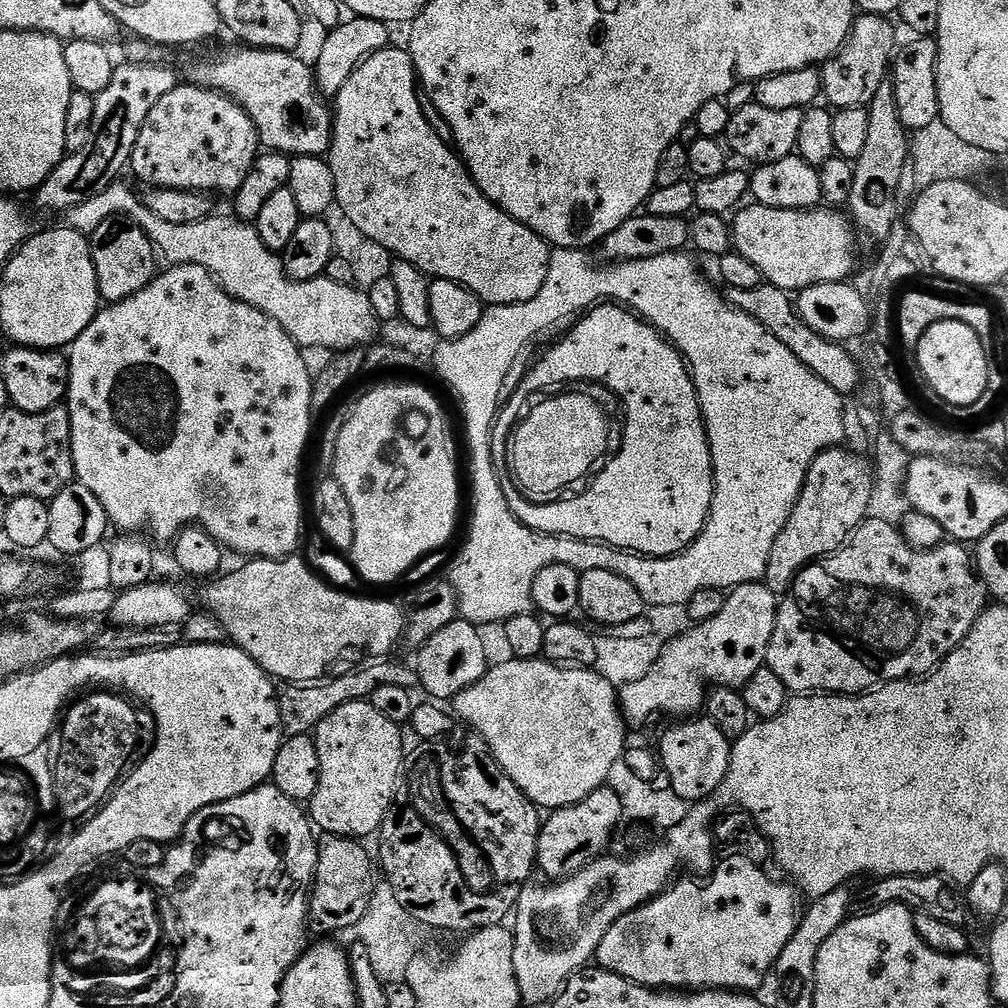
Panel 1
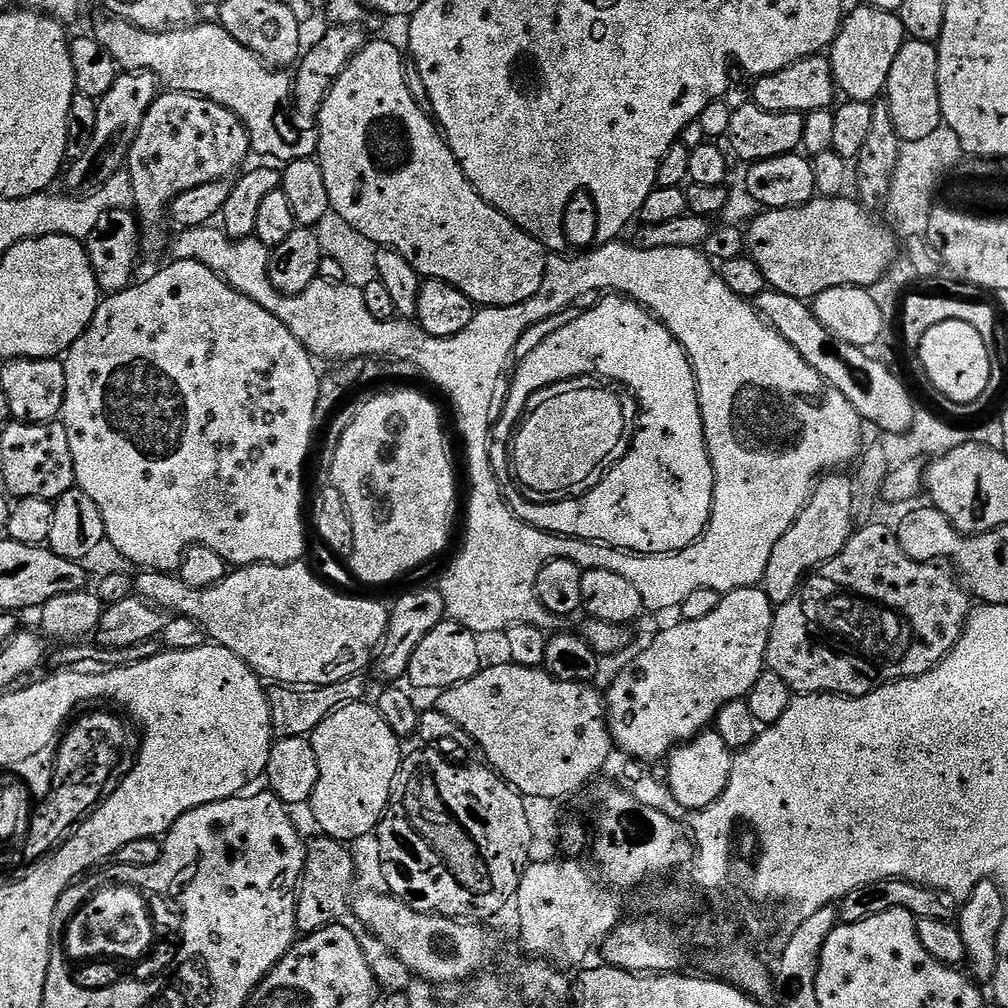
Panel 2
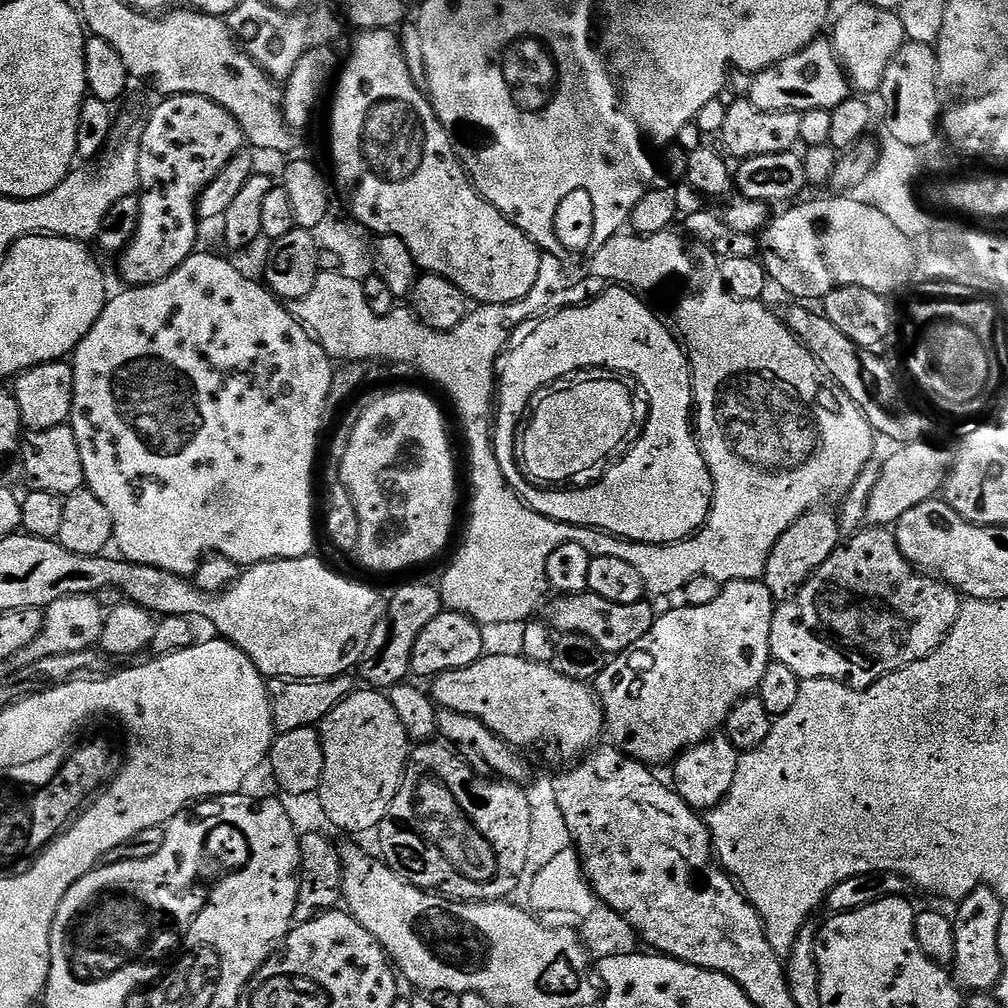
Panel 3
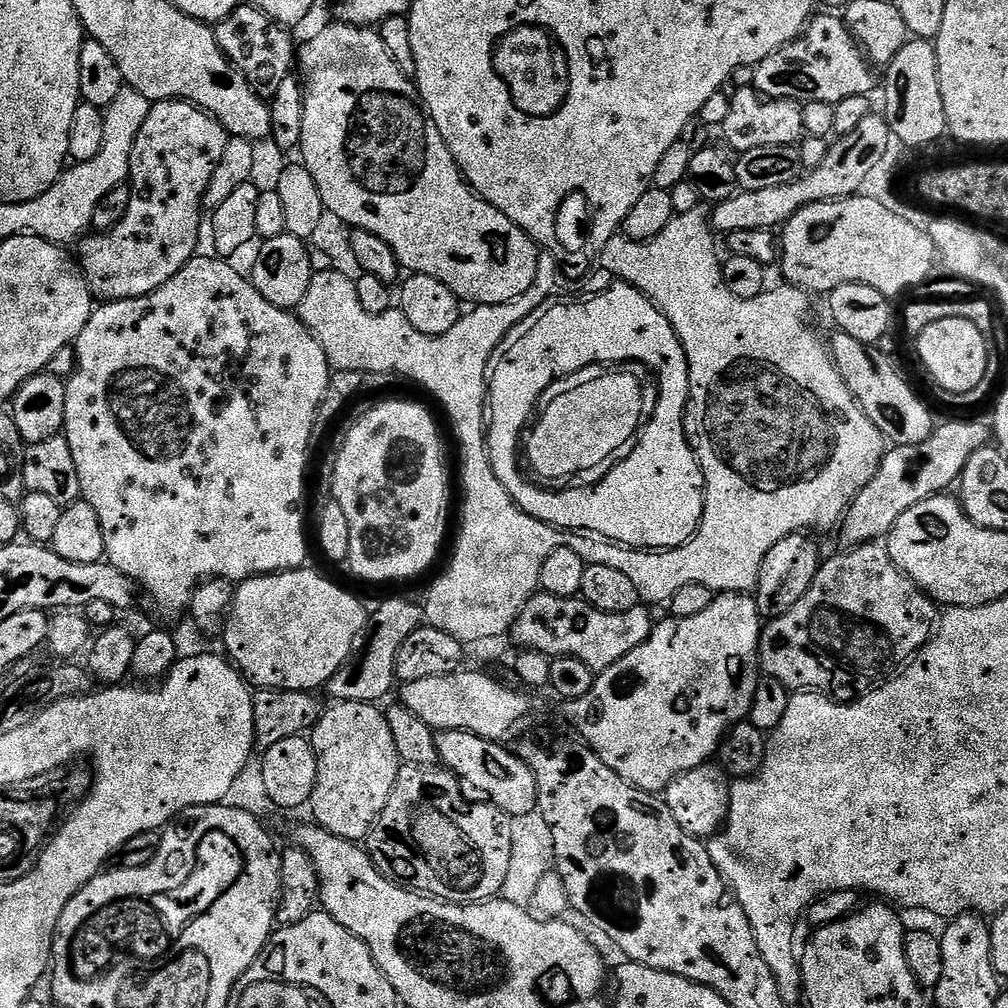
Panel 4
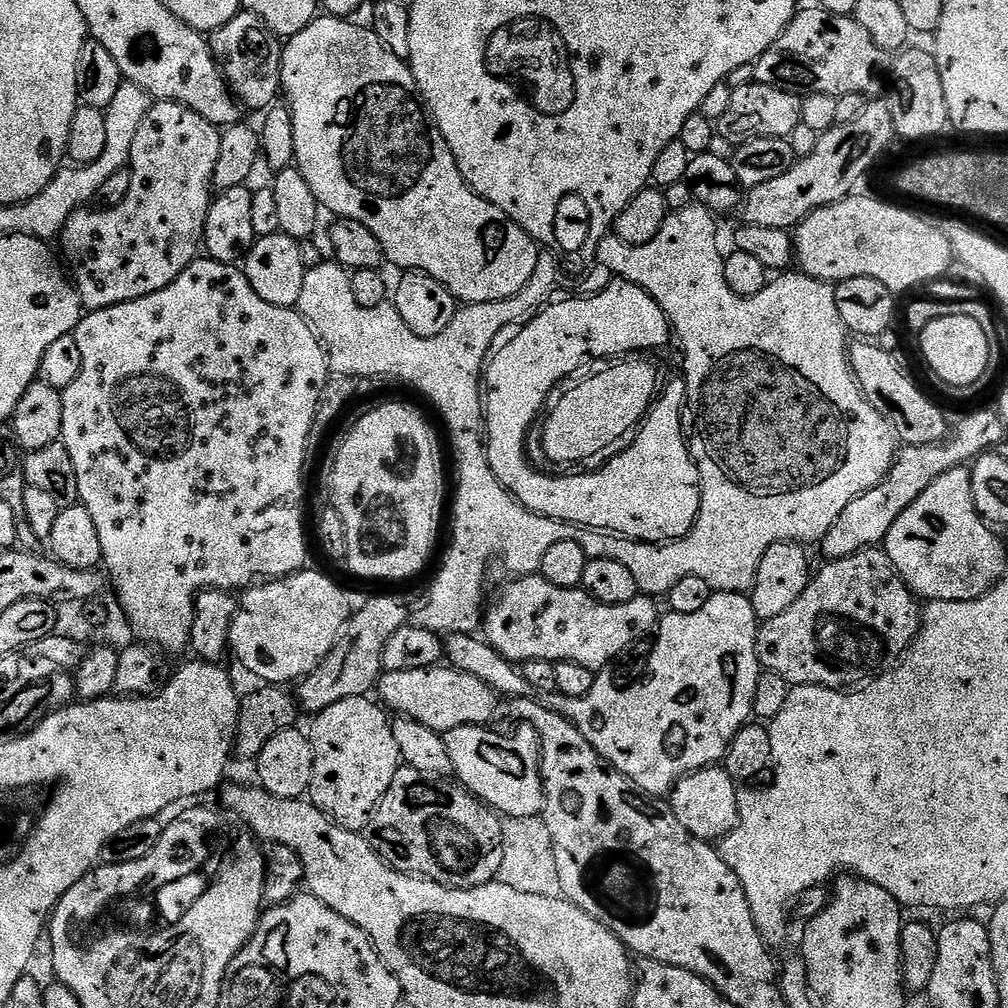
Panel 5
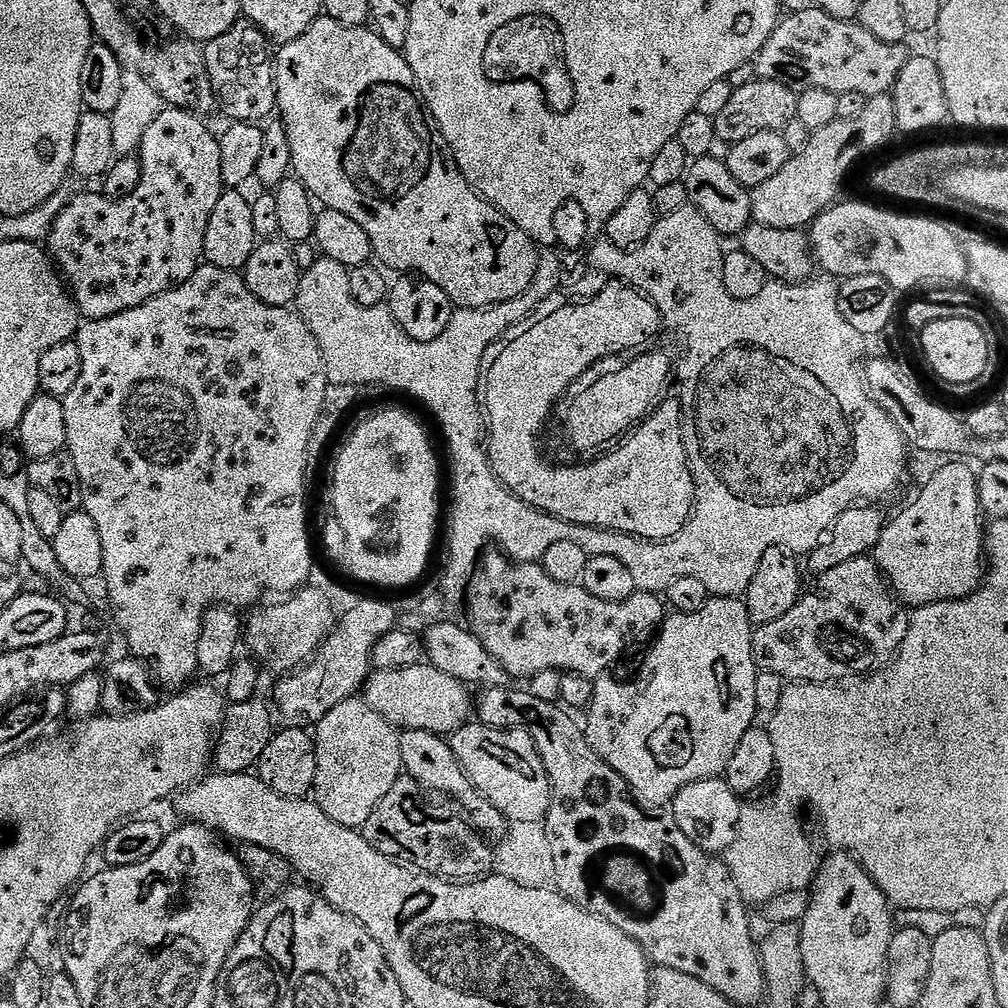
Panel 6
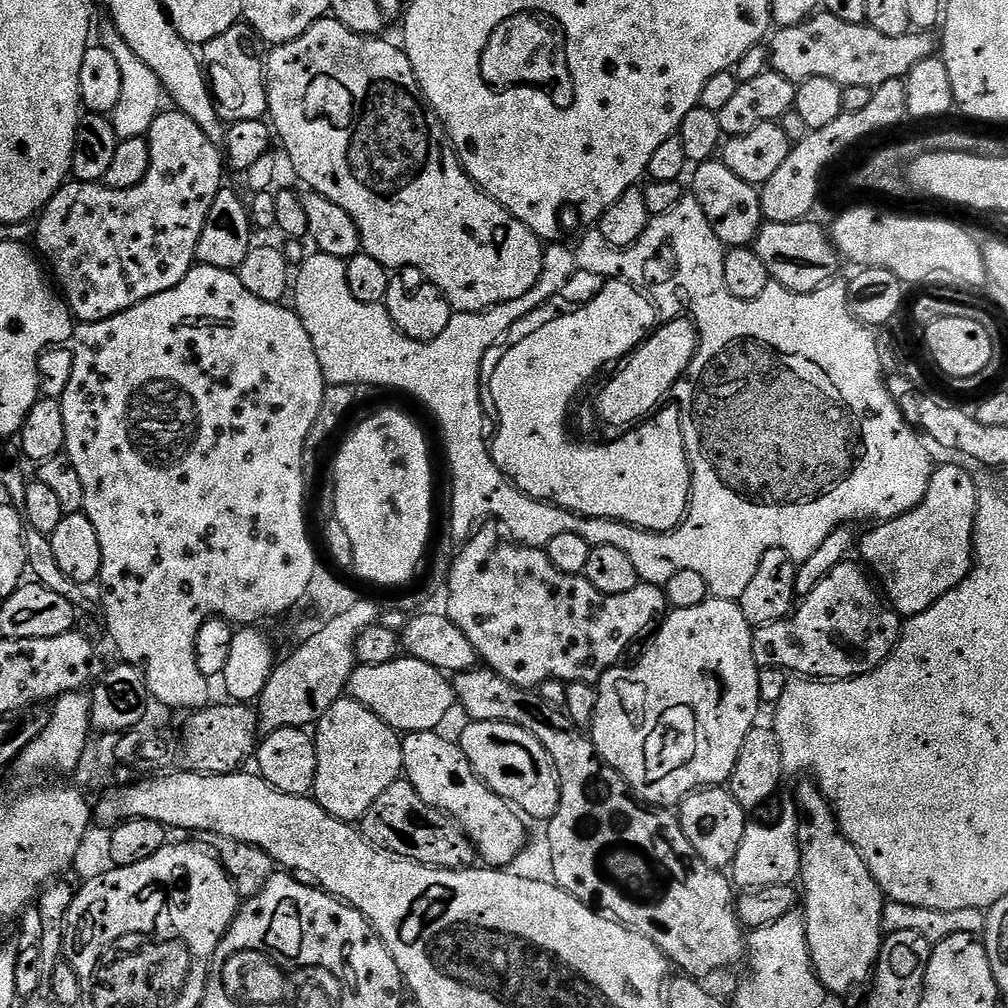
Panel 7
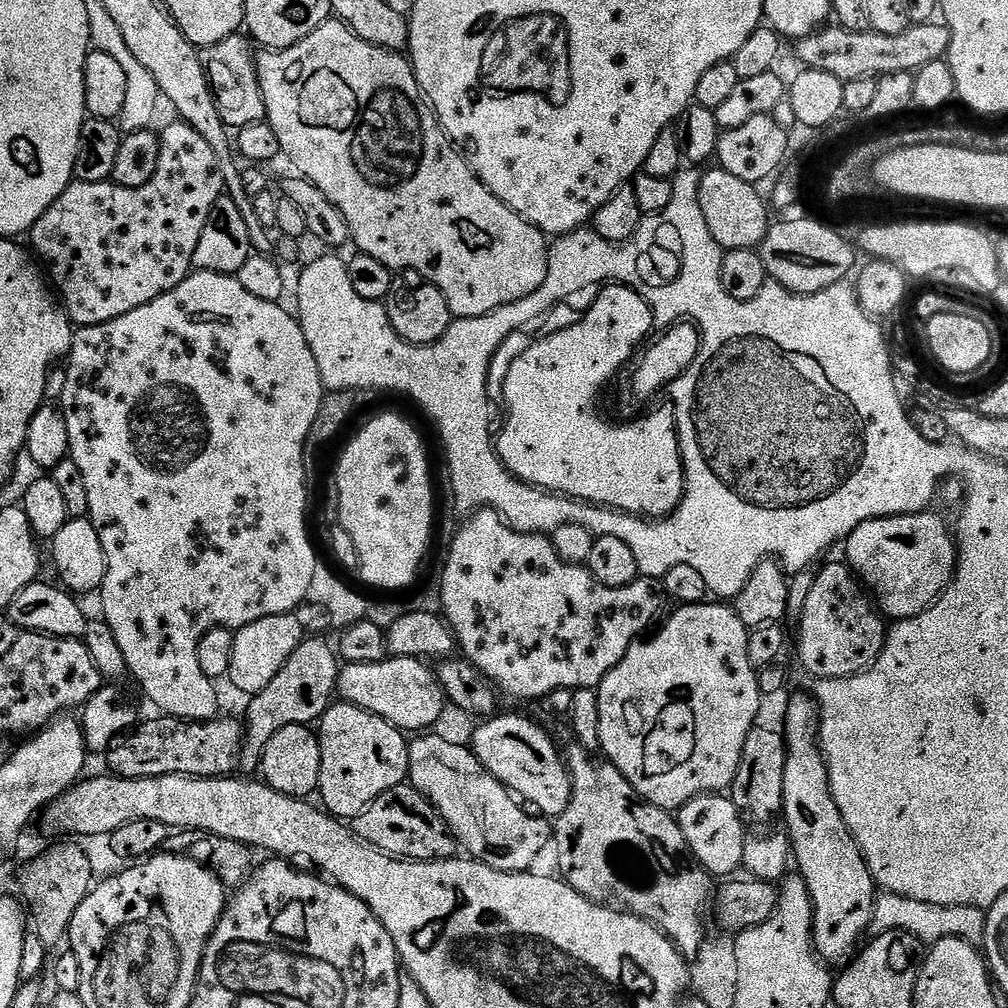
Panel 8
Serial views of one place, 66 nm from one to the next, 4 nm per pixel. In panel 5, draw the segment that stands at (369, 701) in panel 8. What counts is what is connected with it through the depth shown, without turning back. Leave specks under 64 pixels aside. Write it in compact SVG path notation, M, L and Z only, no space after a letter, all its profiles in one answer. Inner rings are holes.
M437 666L431 670L419 672L385 671L378 681L379 692L381 696L379 699L393 713L394 711L396 714L403 713L409 720L420 720L427 728L433 730L439 728L447 730L459 724L469 723L470 716L468 716L467 708L480 708L484 700L493 699L494 696L492 689L478 678L466 672L457 671L452 666ZM436 700L440 700L440 708L436 705Z

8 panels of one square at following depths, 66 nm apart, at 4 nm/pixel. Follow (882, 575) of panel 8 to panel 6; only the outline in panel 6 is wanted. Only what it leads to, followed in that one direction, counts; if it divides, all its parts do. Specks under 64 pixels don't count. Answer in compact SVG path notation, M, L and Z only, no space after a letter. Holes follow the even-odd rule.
M956 458L944 462L925 482L920 497L885 523L874 549L874 559L884 573L884 579L892 585L892 591L905 605L917 609L943 600L961 600L979 590L986 575L986 524L980 521L980 516L982 509L977 469Z

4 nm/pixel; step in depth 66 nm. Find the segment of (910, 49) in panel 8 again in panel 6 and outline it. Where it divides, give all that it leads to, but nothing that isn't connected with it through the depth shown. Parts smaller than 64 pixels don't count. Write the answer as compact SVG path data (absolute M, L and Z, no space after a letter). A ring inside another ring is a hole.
M805 6L789 11L766 38L754 61L754 72L761 80L777 80L800 92L817 88L830 90L835 96L887 96L906 66L910 55L906 49L904 44L874 38L856 20L830 18L818 7Z

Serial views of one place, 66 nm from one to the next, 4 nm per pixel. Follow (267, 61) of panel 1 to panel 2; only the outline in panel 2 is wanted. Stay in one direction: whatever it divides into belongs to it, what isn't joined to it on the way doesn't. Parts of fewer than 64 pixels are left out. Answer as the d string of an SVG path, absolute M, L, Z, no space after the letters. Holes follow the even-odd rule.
M107 18L94 31L95 40L116 59L121 69L129 72L153 72L157 81L165 89L173 92L189 92L195 96L204 96L207 100L218 102L235 113L240 121L248 127L248 139L253 153L260 156L273 156L276 160L307 160L315 157L318 152L318 136L312 130L299 130L294 119L294 80L287 71L277 70L269 66L251 52L242 42L238 42L219 23L200 24L191 26L176 26L162 32L148 32L131 24L129 20Z

